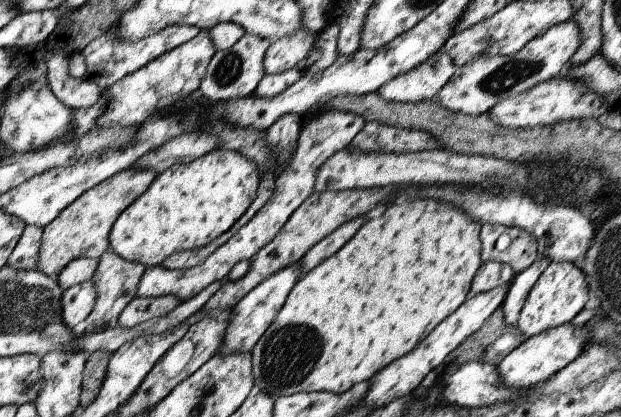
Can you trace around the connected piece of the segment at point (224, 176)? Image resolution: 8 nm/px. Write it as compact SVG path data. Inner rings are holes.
M228 149L212 150L190 163L169 167L159 173L152 185L114 222L109 235L110 249L128 261L150 267L160 266L167 257L179 251L203 248L226 233L244 215L256 199L261 180L254 160Z

